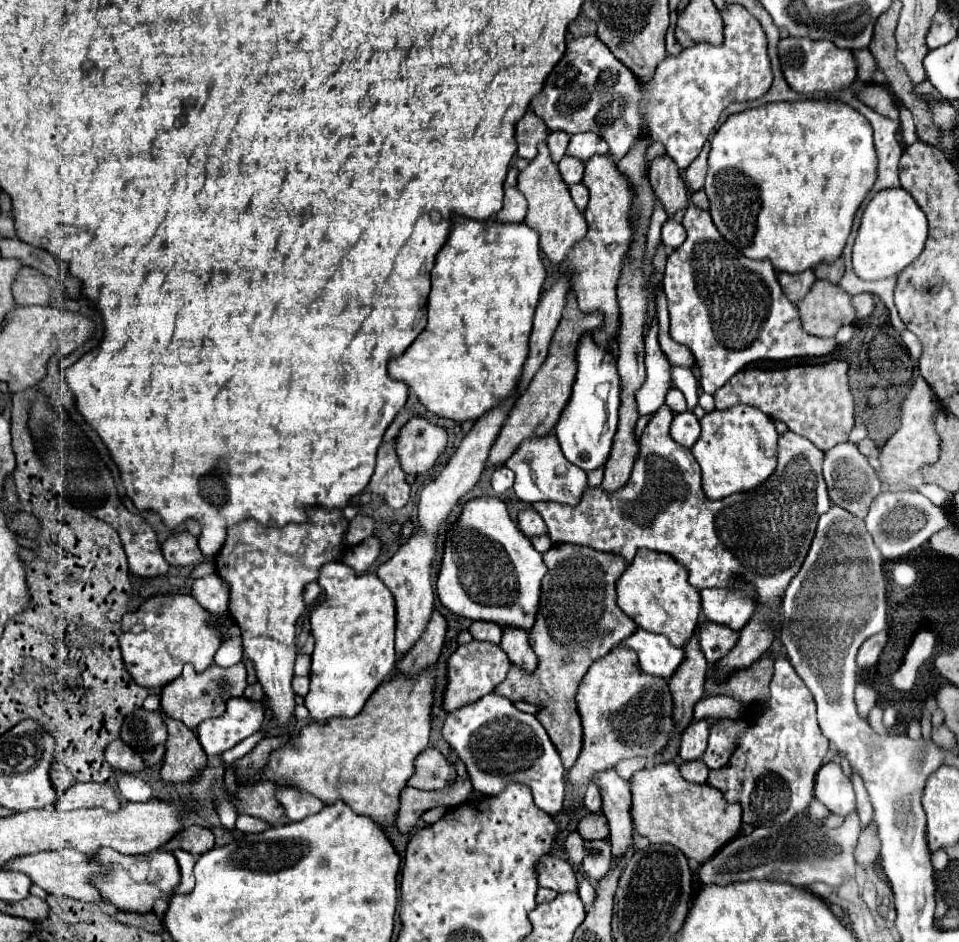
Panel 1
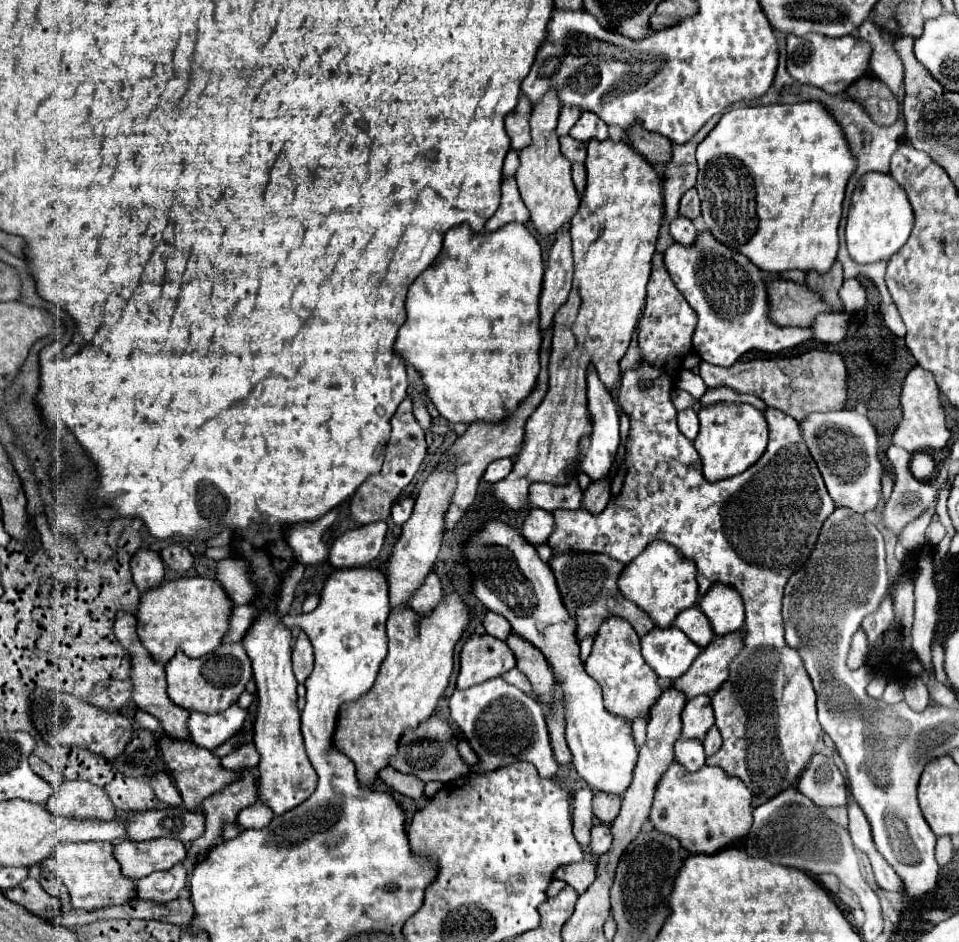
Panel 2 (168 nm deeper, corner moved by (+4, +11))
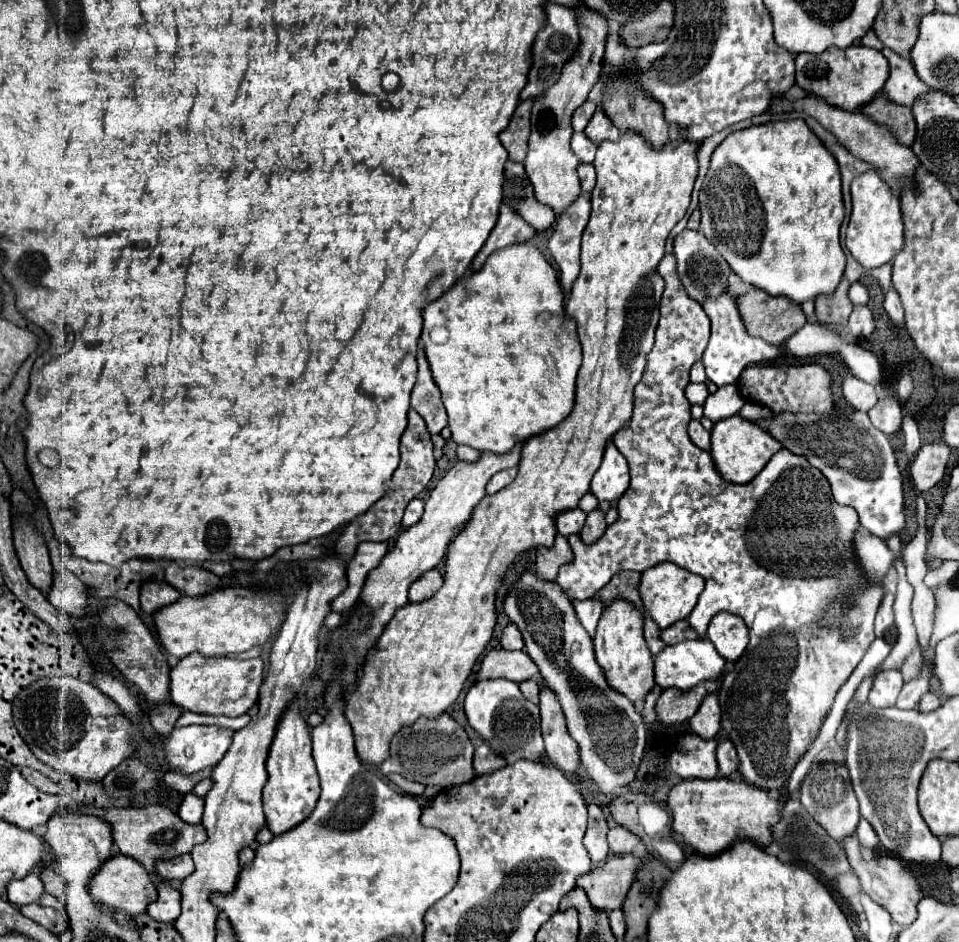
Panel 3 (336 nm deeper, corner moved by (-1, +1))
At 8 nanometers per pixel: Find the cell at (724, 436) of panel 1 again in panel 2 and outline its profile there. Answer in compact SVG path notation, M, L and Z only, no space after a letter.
M714 404L698 412L700 432L694 446L702 458L704 476L710 482L742 474L764 454L768 444L768 424L760 410L750 404Z

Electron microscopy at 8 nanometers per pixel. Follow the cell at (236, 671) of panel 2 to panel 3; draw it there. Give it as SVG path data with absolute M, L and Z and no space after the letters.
M189 654L171 668L171 700L175 706L211 716L241 716L259 698L259 686L263 682L263 660L239 660L239 658L203 658Z

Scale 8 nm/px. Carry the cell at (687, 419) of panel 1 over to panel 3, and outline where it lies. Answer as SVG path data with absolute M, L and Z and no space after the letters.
M691 420L689 422L689 438L695 446L699 446L701 450L709 450L711 442L709 442L709 432L701 426L699 420Z

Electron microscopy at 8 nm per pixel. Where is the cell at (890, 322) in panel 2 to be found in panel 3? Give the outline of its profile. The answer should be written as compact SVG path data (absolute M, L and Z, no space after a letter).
M891 288L885 296L885 310L889 314L889 318L895 322L895 324L903 324L903 306L901 306L901 300L899 300L899 294Z

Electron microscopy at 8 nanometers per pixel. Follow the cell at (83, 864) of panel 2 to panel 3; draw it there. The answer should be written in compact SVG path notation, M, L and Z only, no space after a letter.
M115 854L101 864L99 872L95 872L95 876L91 876L91 880L87 882L87 892L95 900L95 906L101 912L121 910L129 916L137 916L141 912L145 912L147 904L155 902L155 898L157 898L155 884L151 882L147 870L123 854Z

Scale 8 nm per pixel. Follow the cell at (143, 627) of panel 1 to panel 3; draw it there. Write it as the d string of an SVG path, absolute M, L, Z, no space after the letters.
M217 588L209 594L203 596L181 596L175 604L161 608L153 614L159 642L167 650L171 658L185 658L191 652L199 652L205 658L217 658L217 656L229 656L229 654L241 654L253 646L263 646L273 634L277 634L279 626L285 620L285 606L283 598L277 594L267 594L267 592L255 592L249 588Z

